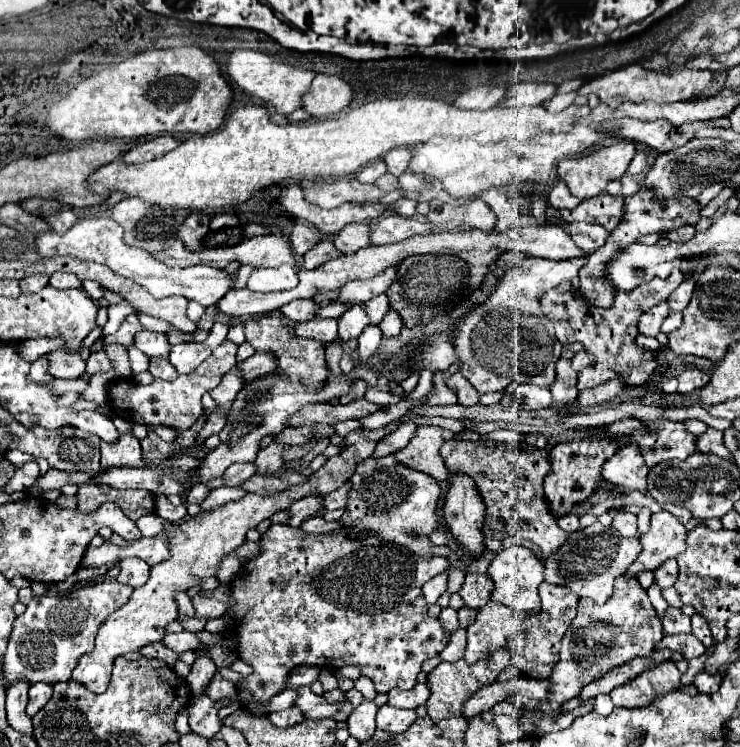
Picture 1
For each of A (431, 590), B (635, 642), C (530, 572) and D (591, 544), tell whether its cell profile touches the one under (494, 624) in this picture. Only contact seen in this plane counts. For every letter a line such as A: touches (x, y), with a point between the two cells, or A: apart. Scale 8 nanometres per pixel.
A: apart
B: touches (563, 637)
C: touches (520, 610)
D: touches (563, 586)

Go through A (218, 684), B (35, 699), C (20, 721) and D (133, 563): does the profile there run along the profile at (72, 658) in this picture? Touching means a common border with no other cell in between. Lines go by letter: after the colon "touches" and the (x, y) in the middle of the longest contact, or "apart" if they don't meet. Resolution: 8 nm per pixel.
A: apart
B: touches (42, 682)
C: touches (19, 681)
D: touches (124, 583)

